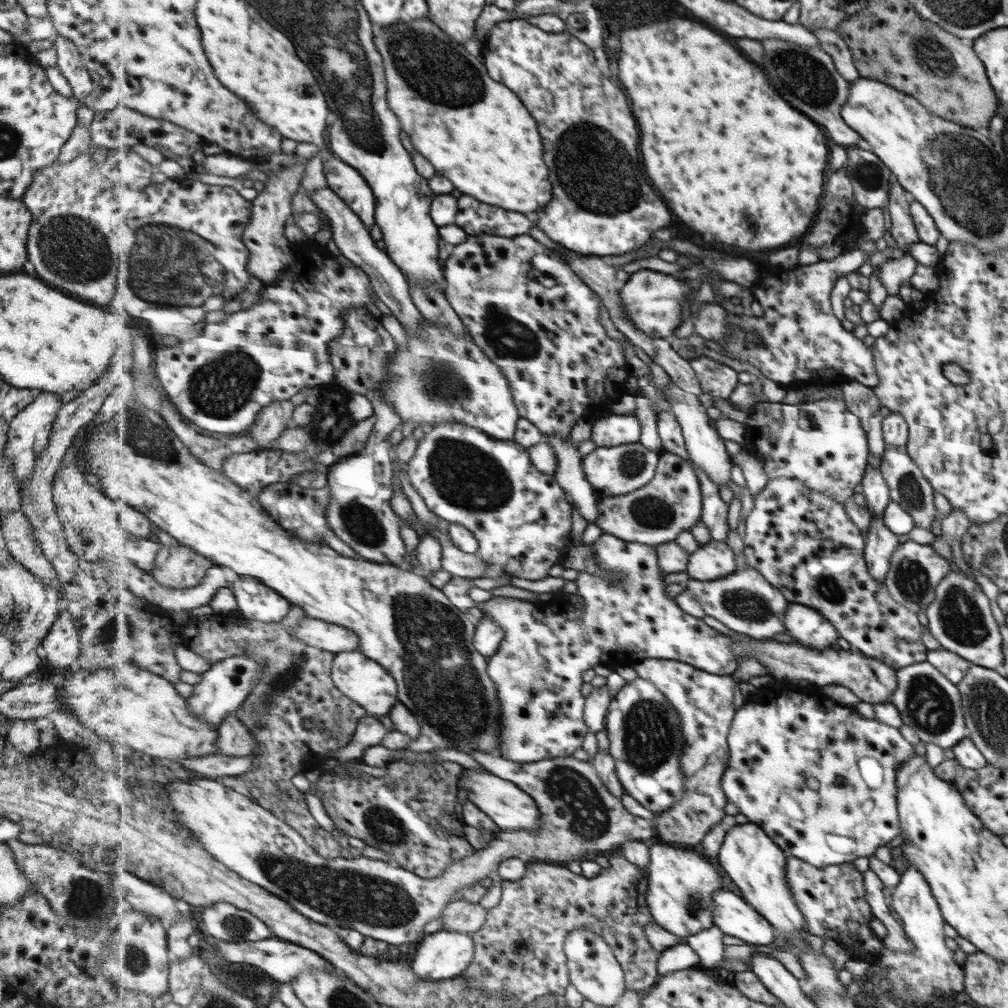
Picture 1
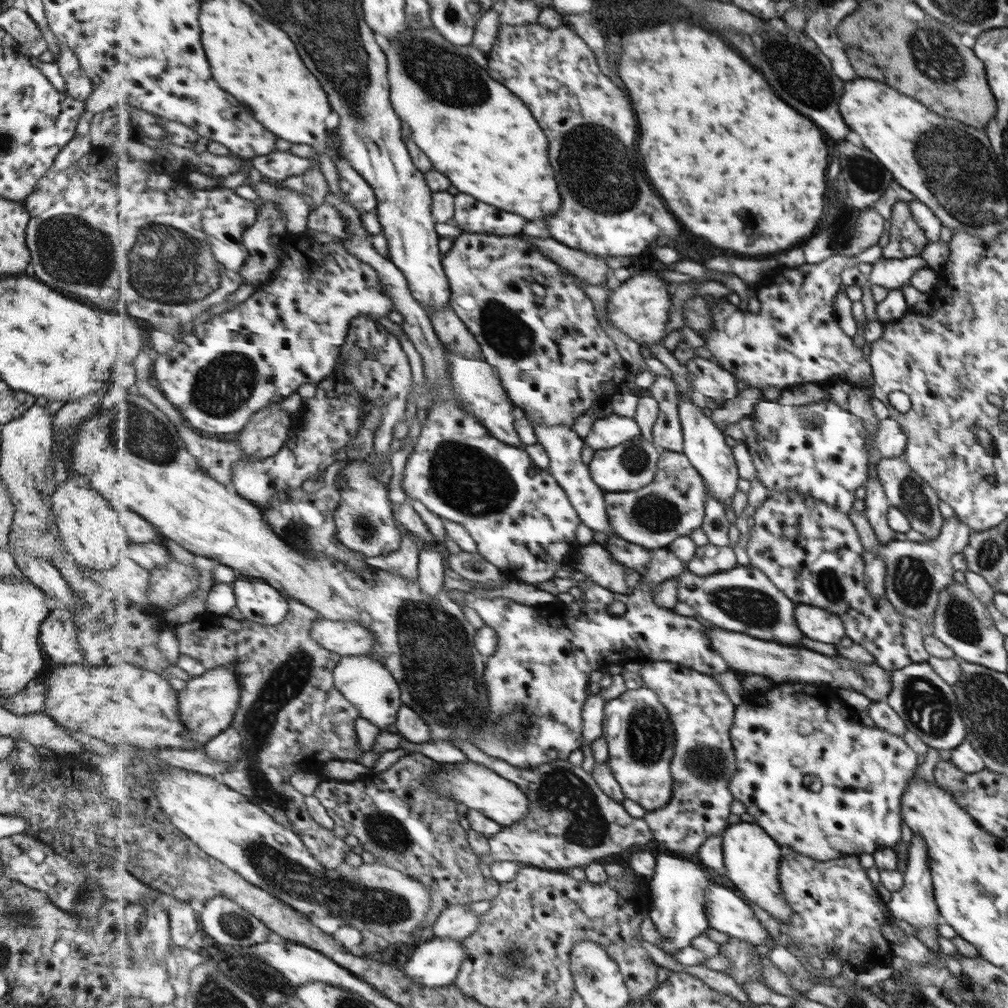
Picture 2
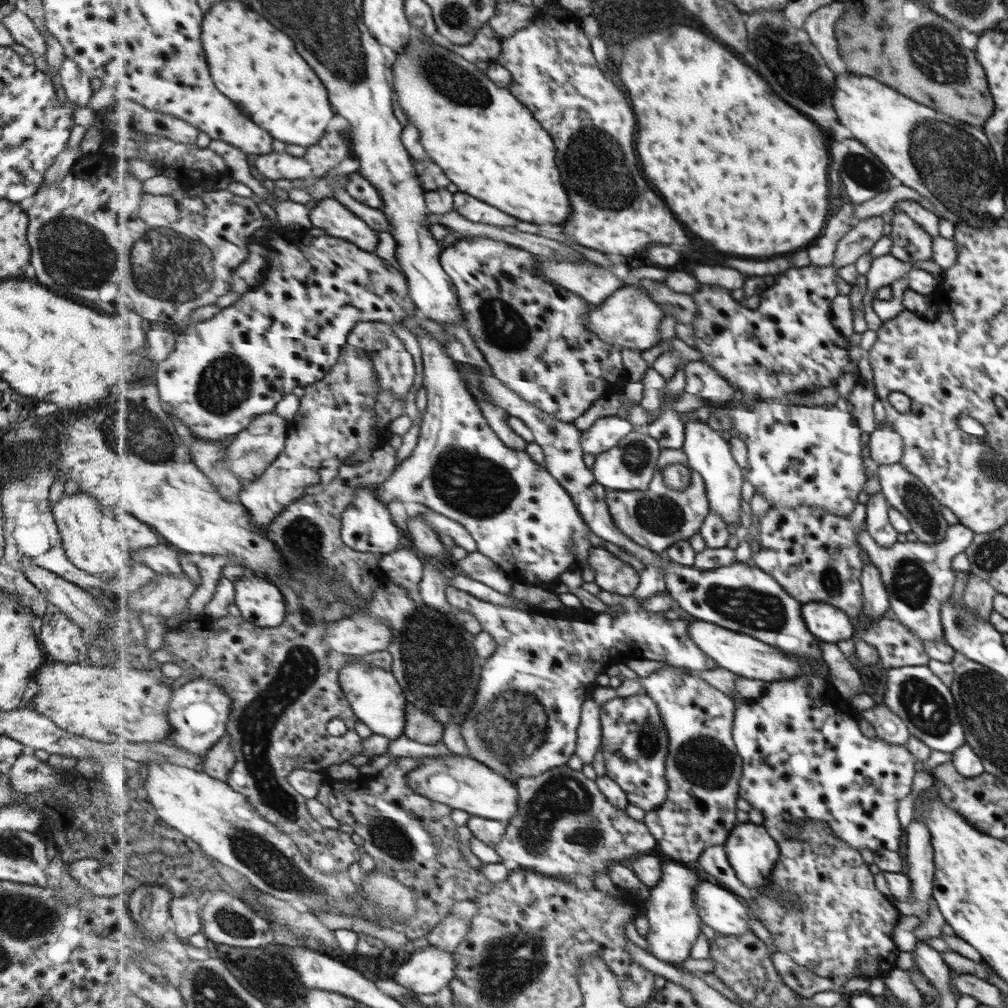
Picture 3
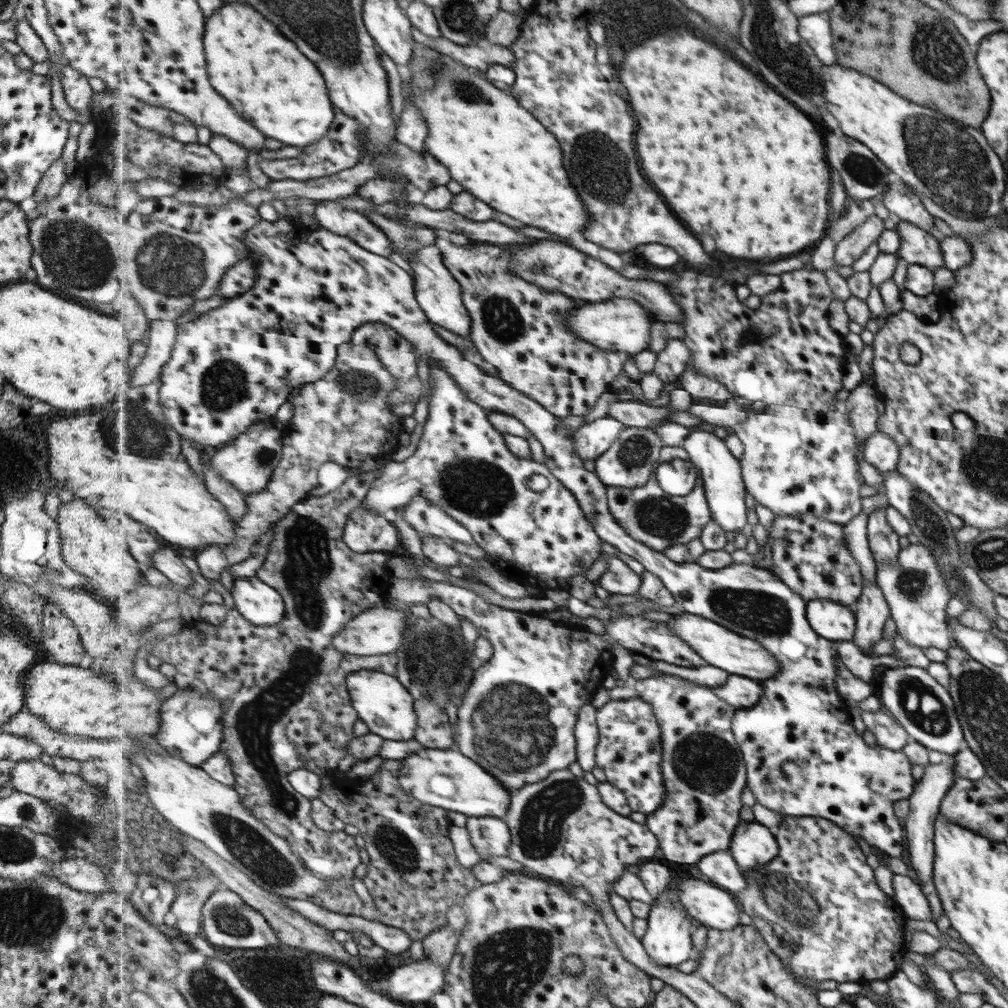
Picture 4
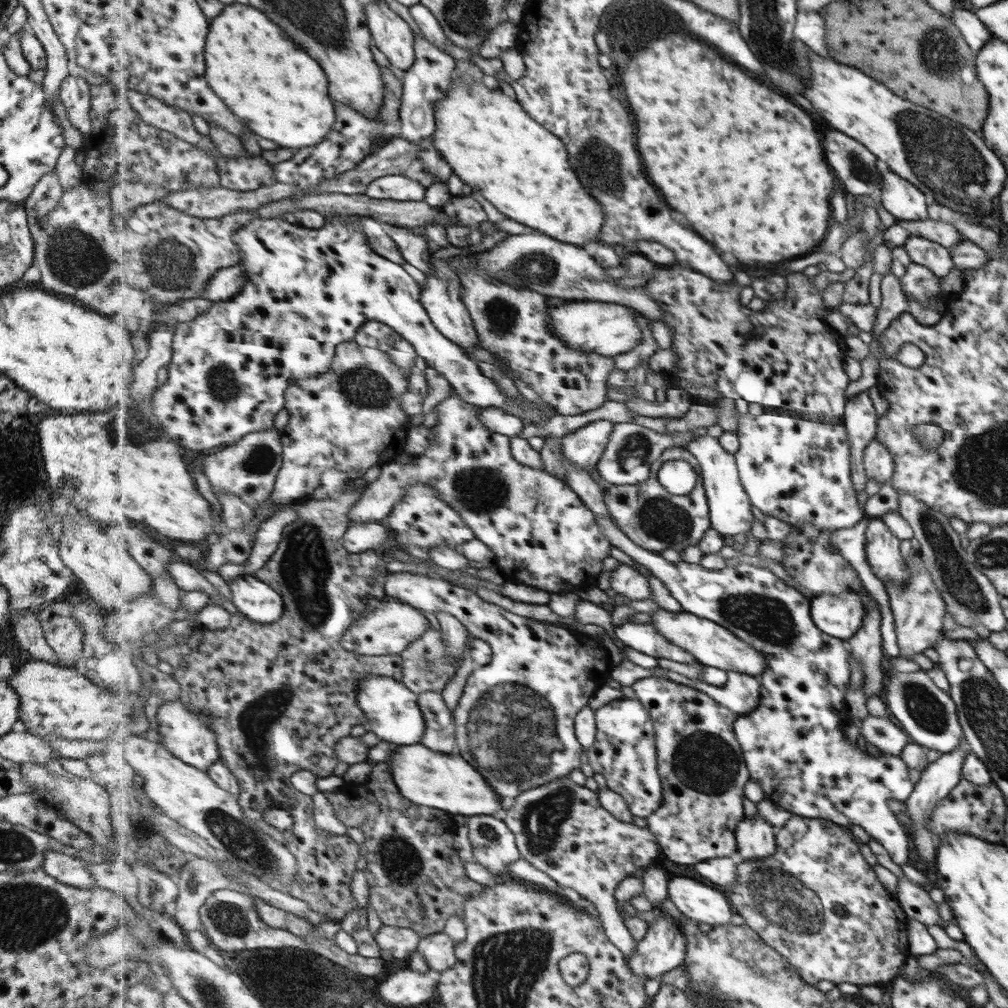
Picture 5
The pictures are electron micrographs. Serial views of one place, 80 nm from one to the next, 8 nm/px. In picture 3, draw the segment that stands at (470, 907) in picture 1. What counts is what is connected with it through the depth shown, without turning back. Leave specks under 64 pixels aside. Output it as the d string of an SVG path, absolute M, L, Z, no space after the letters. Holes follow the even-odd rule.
M448 913L445 918L427 936L430 946L436 946L447 952L455 952L468 936L472 921L463 921Z

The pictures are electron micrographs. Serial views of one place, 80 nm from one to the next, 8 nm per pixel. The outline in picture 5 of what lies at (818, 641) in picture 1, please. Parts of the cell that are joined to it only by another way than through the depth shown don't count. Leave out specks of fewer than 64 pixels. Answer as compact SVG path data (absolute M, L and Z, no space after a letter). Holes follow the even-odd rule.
M823 593L810 599L812 621L819 630L833 638L846 641L855 636L863 624L864 602L857 593Z

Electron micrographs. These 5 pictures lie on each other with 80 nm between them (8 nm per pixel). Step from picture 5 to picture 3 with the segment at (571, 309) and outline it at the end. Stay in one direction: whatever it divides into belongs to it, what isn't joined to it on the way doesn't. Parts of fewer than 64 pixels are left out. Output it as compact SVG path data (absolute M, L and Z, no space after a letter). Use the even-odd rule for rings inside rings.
M630 281L625 287L612 294L601 306L594 306L589 314L589 327L599 338L618 347L635 348L644 351L656 346L662 340L660 325L667 317L659 304L653 301L643 282Z

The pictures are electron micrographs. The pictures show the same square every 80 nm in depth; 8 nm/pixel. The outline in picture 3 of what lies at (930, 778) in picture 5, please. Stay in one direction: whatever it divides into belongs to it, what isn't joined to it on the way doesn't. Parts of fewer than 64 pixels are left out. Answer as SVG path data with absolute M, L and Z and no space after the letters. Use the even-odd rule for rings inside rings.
M913 817L906 827L905 840L906 875L910 882L912 900L899 902L894 899L894 902L903 916L915 916L924 922L927 898L932 895L931 876L935 876L935 860L932 859L928 826L919 817Z

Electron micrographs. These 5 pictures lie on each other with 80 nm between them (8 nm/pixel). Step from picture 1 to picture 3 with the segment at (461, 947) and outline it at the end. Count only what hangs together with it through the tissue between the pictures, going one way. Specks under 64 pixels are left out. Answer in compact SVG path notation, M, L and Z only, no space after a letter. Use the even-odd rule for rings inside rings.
M428 946L403 963L393 976L393 980L410 992L417 994L437 994L456 975L454 952Z

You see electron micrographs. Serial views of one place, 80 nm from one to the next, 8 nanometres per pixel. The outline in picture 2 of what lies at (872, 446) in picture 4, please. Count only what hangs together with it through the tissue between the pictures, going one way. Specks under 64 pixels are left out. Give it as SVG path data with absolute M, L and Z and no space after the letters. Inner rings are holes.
M886 417L877 421L872 446L878 450L881 459L900 456L904 451L905 443L905 435L894 420Z

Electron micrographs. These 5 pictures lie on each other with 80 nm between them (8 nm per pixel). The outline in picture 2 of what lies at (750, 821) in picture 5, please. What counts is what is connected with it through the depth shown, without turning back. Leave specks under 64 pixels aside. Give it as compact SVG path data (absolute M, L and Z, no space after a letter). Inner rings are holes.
M740 821L730 825L723 834L723 856L730 880L763 910L774 916L781 926L790 921L792 911L781 892L781 845L756 822Z

